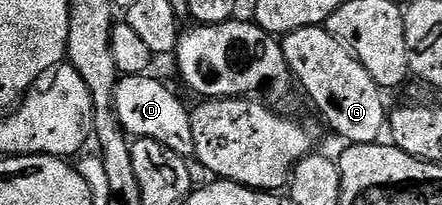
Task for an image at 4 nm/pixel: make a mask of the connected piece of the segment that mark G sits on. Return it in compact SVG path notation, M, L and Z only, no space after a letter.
M310 26L294 30L282 35L281 41L285 60L291 67L294 81L298 85L300 82L307 89L308 96L315 101L315 106L323 113L324 120L341 137L348 138L346 140L348 143L357 146L364 146L370 142L378 143L382 139L379 138L382 134L384 137L385 127L389 122L389 106L383 103L385 91L382 86L377 84L377 80L373 80L373 76L369 76L369 72L365 72L365 68L351 55L350 50L345 49L337 40L333 40L333 36L329 36L329 32L323 26Z

